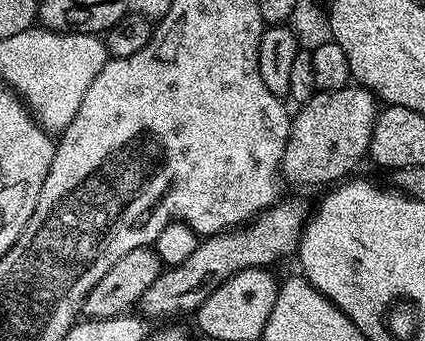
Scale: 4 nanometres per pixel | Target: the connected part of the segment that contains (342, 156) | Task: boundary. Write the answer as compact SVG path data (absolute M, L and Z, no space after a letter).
M348 85L336 91L319 91L294 112L281 174L295 183L327 183L346 180L362 159L368 158L377 114L377 96L365 87Z

